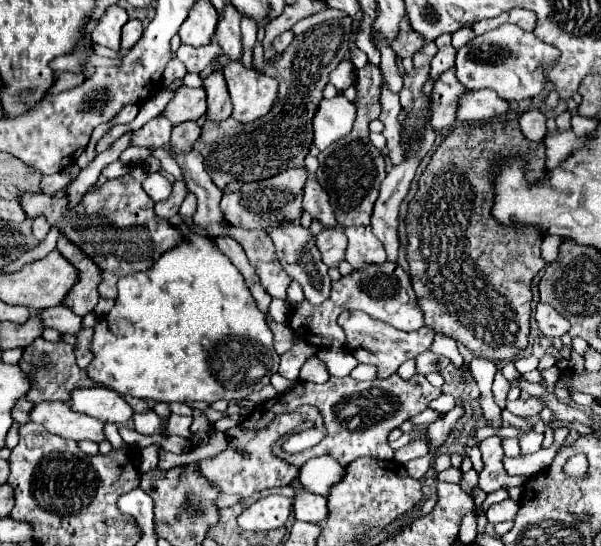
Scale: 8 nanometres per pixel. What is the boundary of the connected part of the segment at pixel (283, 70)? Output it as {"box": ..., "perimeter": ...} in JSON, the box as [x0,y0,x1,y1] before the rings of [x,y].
{"box":[194,18,350,188],"perimeter":[[[350,18],[328,20],[324,26],[314,26],[306,34],[296,36],[292,44],[272,60],[264,58],[260,42],[254,46],[252,66],[274,76],[280,82],[280,92],[272,110],[254,122],[242,124],[234,118],[204,122],[202,136],[196,140],[194,148],[204,156],[206,172],[218,188],[226,188],[232,182],[272,178],[304,162],[312,148],[312,118],[322,100],[322,90],[328,84],[328,74],[346,58],[350,30]]]}

